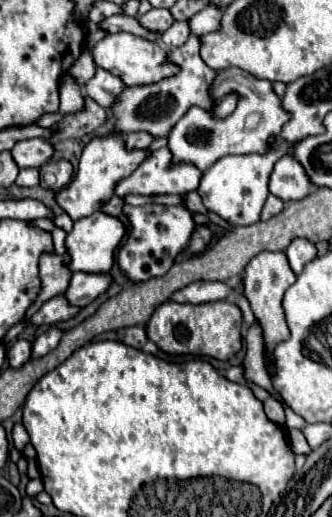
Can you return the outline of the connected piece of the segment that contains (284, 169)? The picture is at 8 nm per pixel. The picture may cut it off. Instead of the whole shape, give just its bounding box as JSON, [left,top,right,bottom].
[269,156,313,202]

